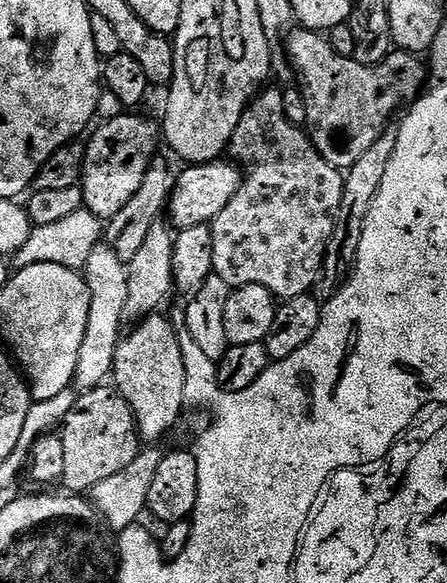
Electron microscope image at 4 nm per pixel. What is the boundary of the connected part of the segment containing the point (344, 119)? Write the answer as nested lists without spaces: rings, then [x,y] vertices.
[[[296,26],[287,33],[288,58],[292,68],[300,79],[300,88],[304,91],[304,112],[308,115],[307,131],[312,137],[314,146],[335,168],[347,170],[374,146],[374,142],[389,127],[396,107],[405,100],[411,102],[420,95],[426,84],[426,68],[420,65],[421,57],[403,50],[393,50],[380,64],[359,64],[351,56],[336,53],[329,41],[321,33],[311,28]]]

